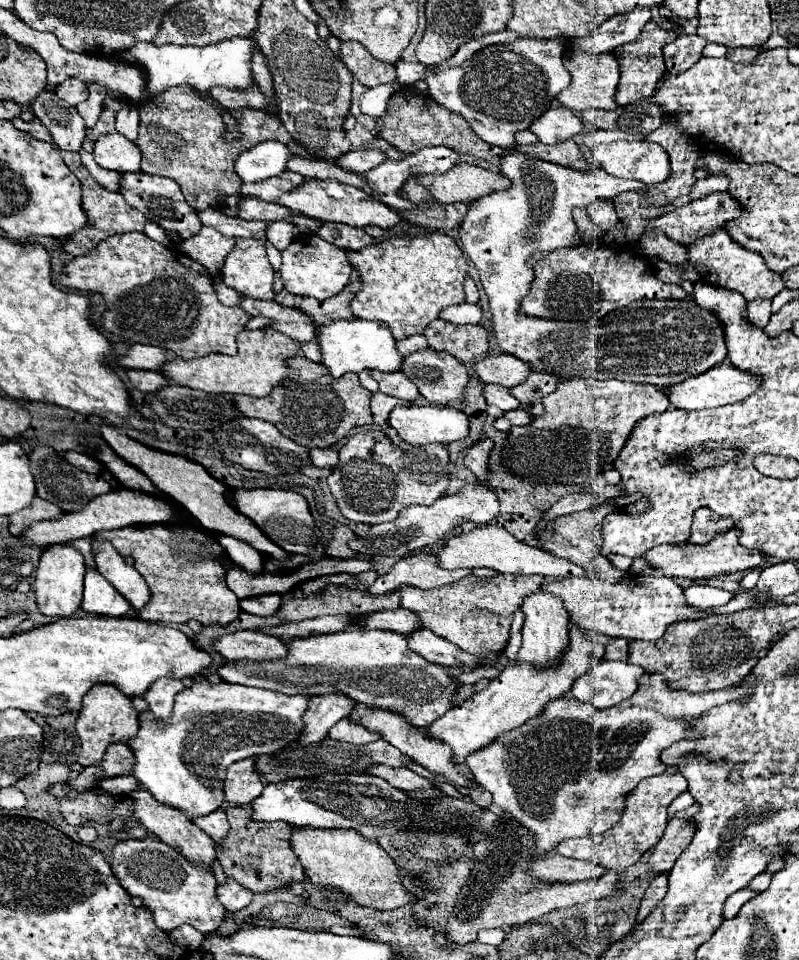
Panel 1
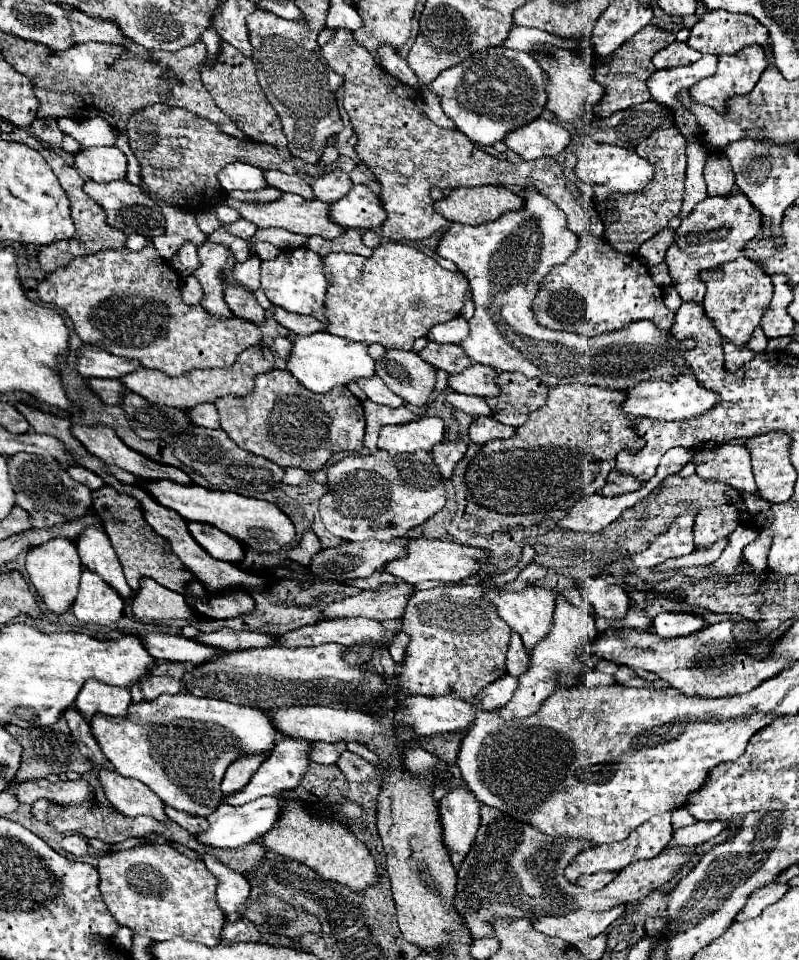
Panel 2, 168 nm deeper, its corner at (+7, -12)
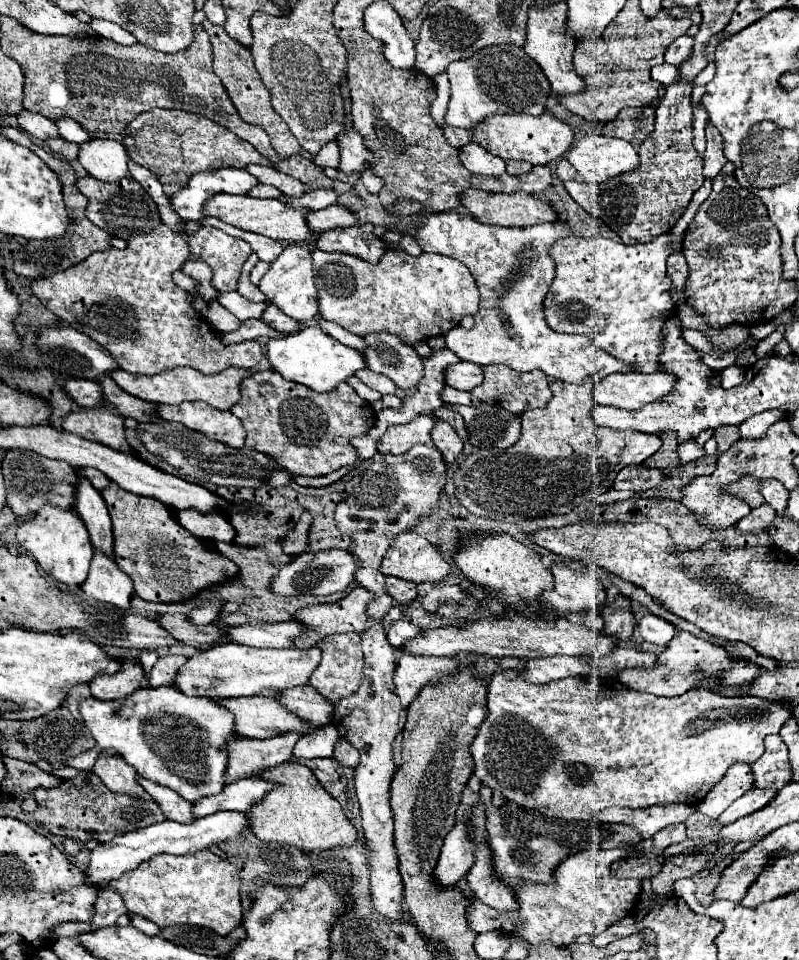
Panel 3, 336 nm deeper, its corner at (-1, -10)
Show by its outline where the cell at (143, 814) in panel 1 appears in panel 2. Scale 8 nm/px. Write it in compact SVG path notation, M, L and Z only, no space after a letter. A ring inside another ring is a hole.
M102 770L98 778L108 802L122 816L128 816L128 818L152 816L160 822L168 822L168 816L164 812L164 802L142 782L118 776L118 772L114 770Z

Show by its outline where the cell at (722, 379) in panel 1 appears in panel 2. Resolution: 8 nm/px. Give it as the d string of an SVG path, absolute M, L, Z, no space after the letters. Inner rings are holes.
M684 374L684 376L678 376L674 382L650 380L630 388L622 408L626 414L648 416L654 420L686 420L686 418L694 418L710 412L714 404L718 404L718 394L710 392L708 388L702 388L702 384L698 384L698 380L692 374Z

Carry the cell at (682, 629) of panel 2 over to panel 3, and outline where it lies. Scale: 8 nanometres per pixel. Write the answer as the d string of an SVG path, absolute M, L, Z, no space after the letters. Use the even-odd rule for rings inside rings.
M646 614L638 622L638 632L646 642L652 642L652 644L658 644L658 646L668 646L670 640L676 634L676 628L670 622L662 620L654 614Z

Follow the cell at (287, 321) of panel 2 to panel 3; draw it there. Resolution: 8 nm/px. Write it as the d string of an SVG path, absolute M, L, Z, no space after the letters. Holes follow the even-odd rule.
M272 304L266 306L266 310L264 310L264 314L262 314L262 320L264 320L270 328L274 328L274 330L278 330L278 332L282 332L282 334L294 334L294 332L298 332L298 330L302 328L300 322L292 320L292 318L286 316L282 310L278 310L278 306L272 306Z

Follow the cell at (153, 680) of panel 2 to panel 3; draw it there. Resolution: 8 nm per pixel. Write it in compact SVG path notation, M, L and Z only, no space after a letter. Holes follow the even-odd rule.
M162 656L158 658L158 662L154 664L148 682L152 688L158 686L172 686L174 676L178 674L178 668L186 662L186 656Z

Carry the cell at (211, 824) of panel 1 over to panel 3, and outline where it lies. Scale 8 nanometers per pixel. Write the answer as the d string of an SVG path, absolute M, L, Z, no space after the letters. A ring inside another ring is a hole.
M138 776L138 784L142 788L146 788L146 792L154 798L154 802L160 806L162 814L168 820L176 820L176 822L192 822L192 804L188 800L184 800L182 796L178 796L178 792L166 788L166 786L158 786L156 782L148 782L146 778Z

